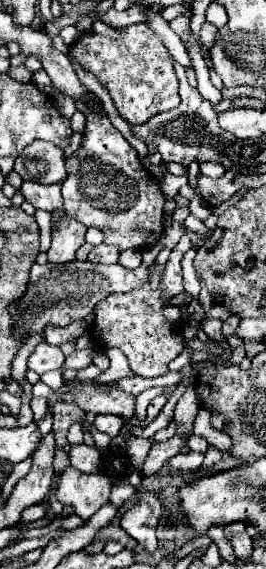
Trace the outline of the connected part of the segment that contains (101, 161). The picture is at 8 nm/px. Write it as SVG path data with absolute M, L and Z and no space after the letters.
M76 101L76 109L86 115L86 129L82 145L66 159L68 177L62 183L64 211L86 227L102 229L104 243L116 245L120 251L156 245L164 233L162 219L166 203L156 177L142 167L134 147L110 123L110 119L100 119L90 113L82 101Z

